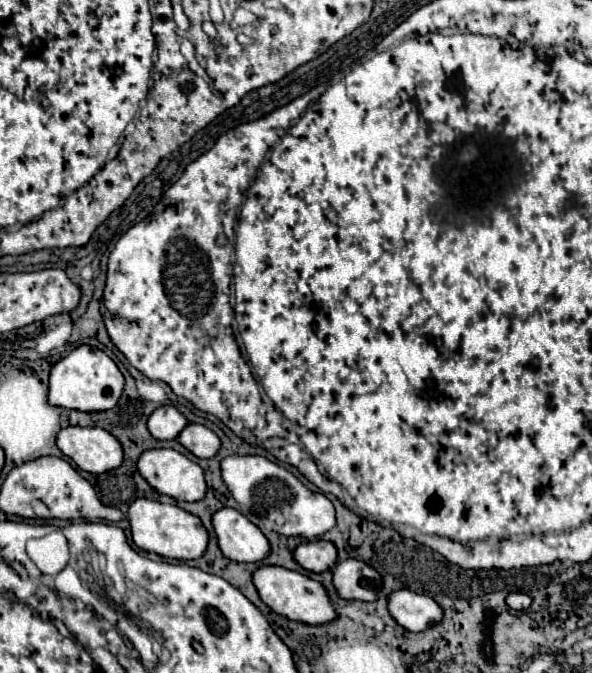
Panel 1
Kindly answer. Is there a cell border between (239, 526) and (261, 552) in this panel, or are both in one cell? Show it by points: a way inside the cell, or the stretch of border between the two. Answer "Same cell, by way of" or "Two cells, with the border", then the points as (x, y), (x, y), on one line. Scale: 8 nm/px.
Same cell, by way of (250, 538)

